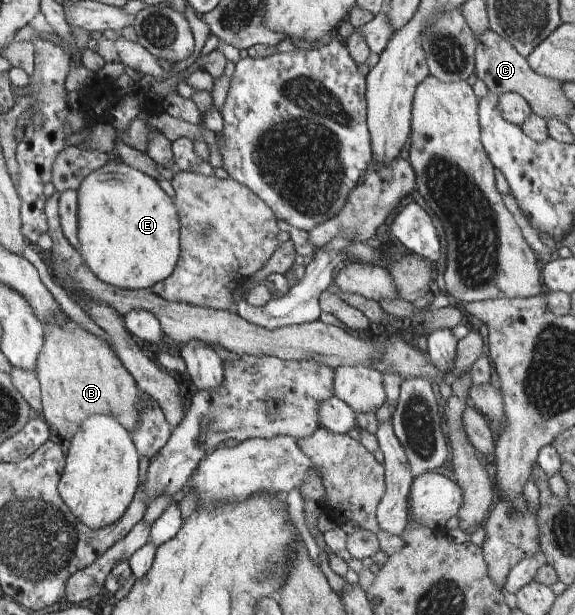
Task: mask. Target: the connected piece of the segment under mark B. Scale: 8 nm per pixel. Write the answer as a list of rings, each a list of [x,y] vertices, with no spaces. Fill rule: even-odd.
[[[68,316],[51,317],[44,324],[44,347],[37,357],[34,374],[41,389],[41,417],[57,429],[63,439],[71,439],[81,423],[91,415],[111,415],[128,431],[139,425],[139,393],[136,379],[101,337],[89,333]]]

